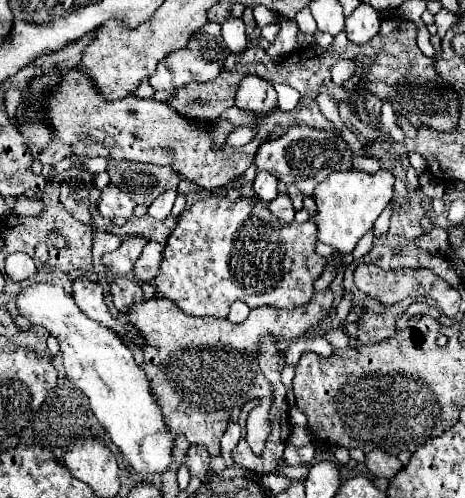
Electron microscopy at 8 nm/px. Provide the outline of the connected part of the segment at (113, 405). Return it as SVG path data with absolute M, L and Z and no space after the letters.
M39 283L25 287L17 297L17 307L33 325L43 325L59 339L67 379L87 395L93 415L107 429L111 441L119 447L133 473L143 479L167 473L173 465L175 435L167 427L161 403L151 393L151 385L137 365L133 351L115 335L115 331L87 319L75 301L61 287L53 285Z

